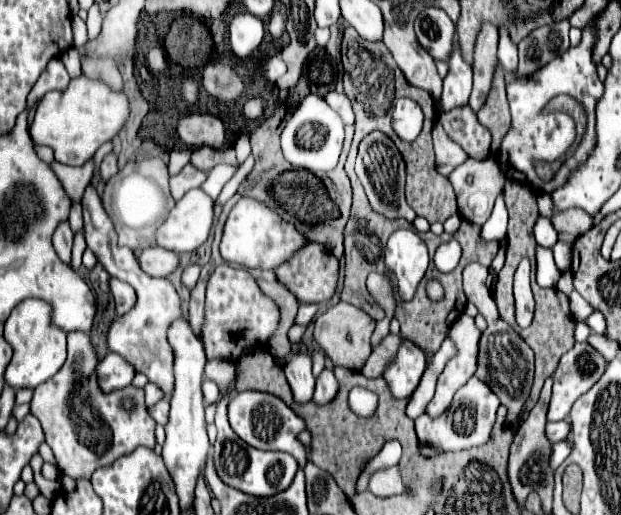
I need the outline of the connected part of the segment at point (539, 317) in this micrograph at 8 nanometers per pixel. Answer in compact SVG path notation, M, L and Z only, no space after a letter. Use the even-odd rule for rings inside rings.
M531 271L531 288L536 302L533 325L529 325L527 329L519 329L519 327L517 327L517 333L519 333L519 335L527 341L527 345L535 351L535 381L533 381L531 395L529 395L529 399L527 399L527 403L525 403L525 409L527 409L527 411L537 403L545 379L551 377L551 373L555 373L557 363L559 363L559 357L575 345L575 321L571 319L571 309L569 309L567 297L565 297L563 293L555 291L555 289L553 289L553 291L542 289L535 281L535 273L533 273L532 276ZM543 297L545 297L545 307L542 307L544 303Z

